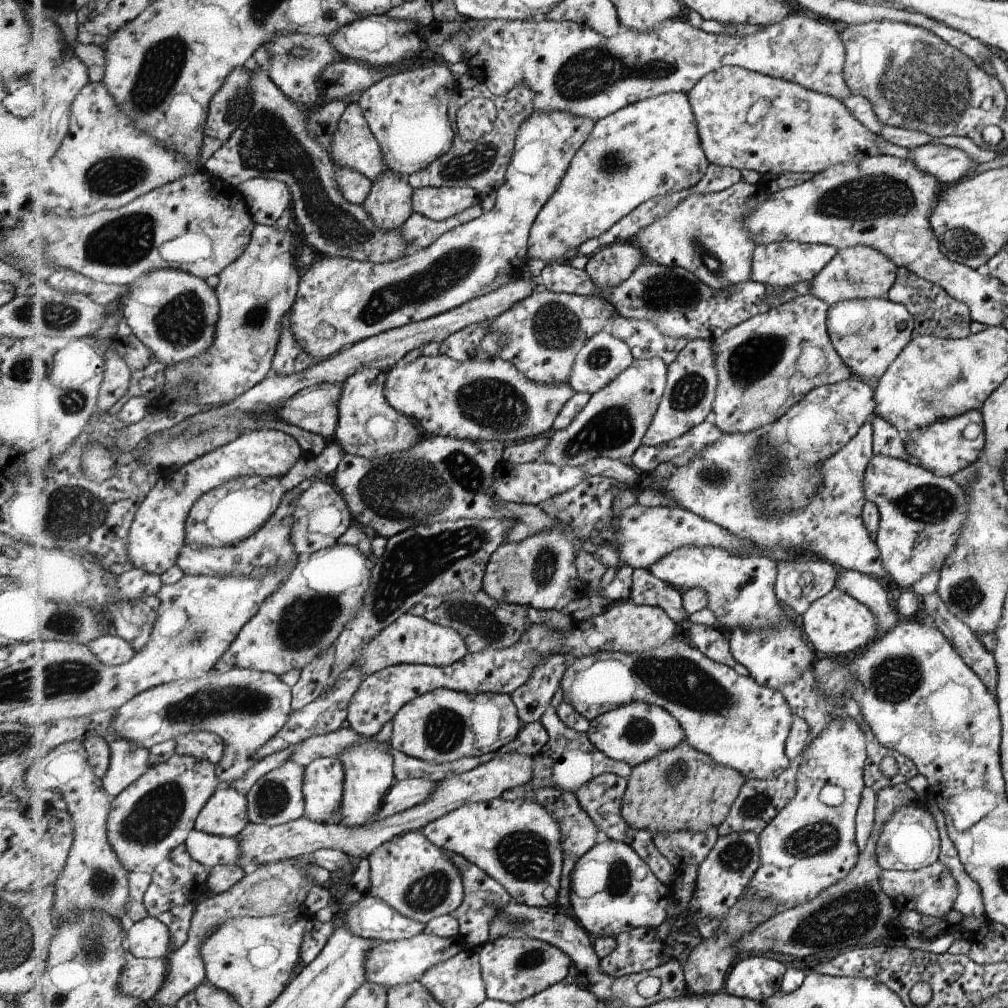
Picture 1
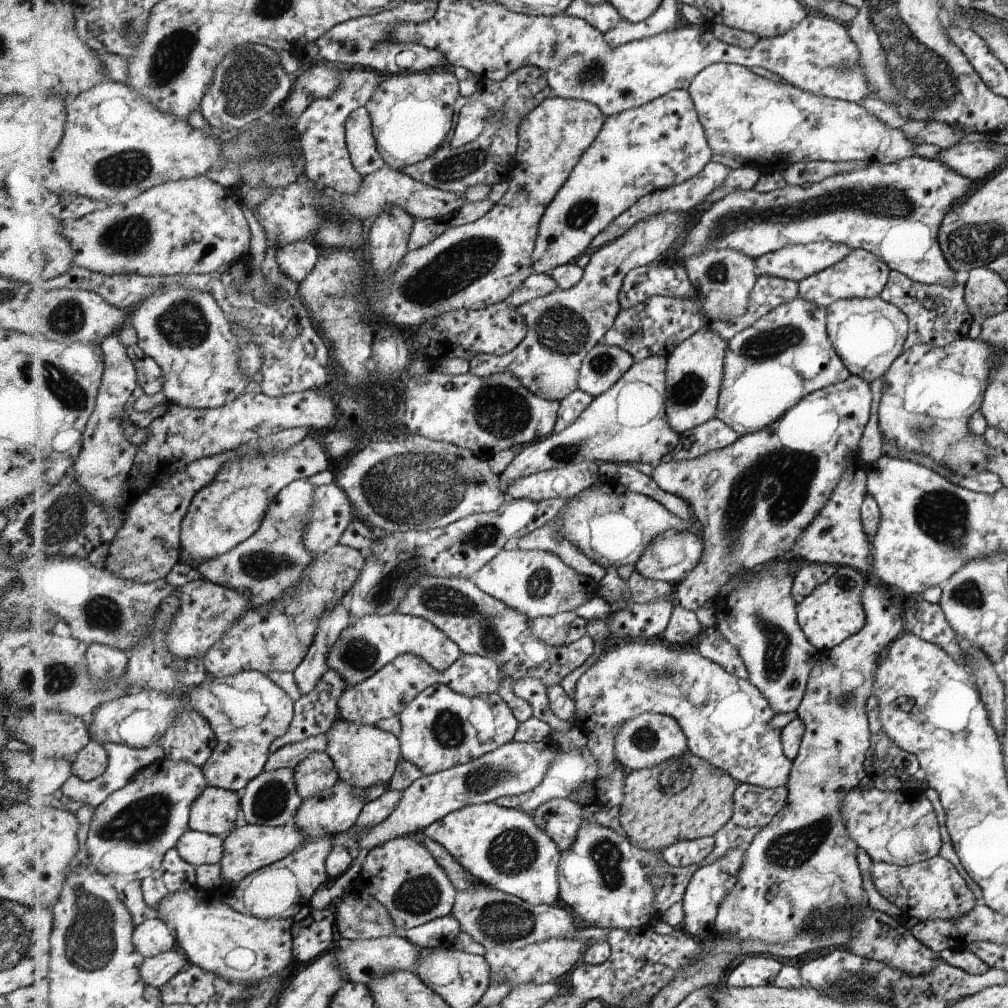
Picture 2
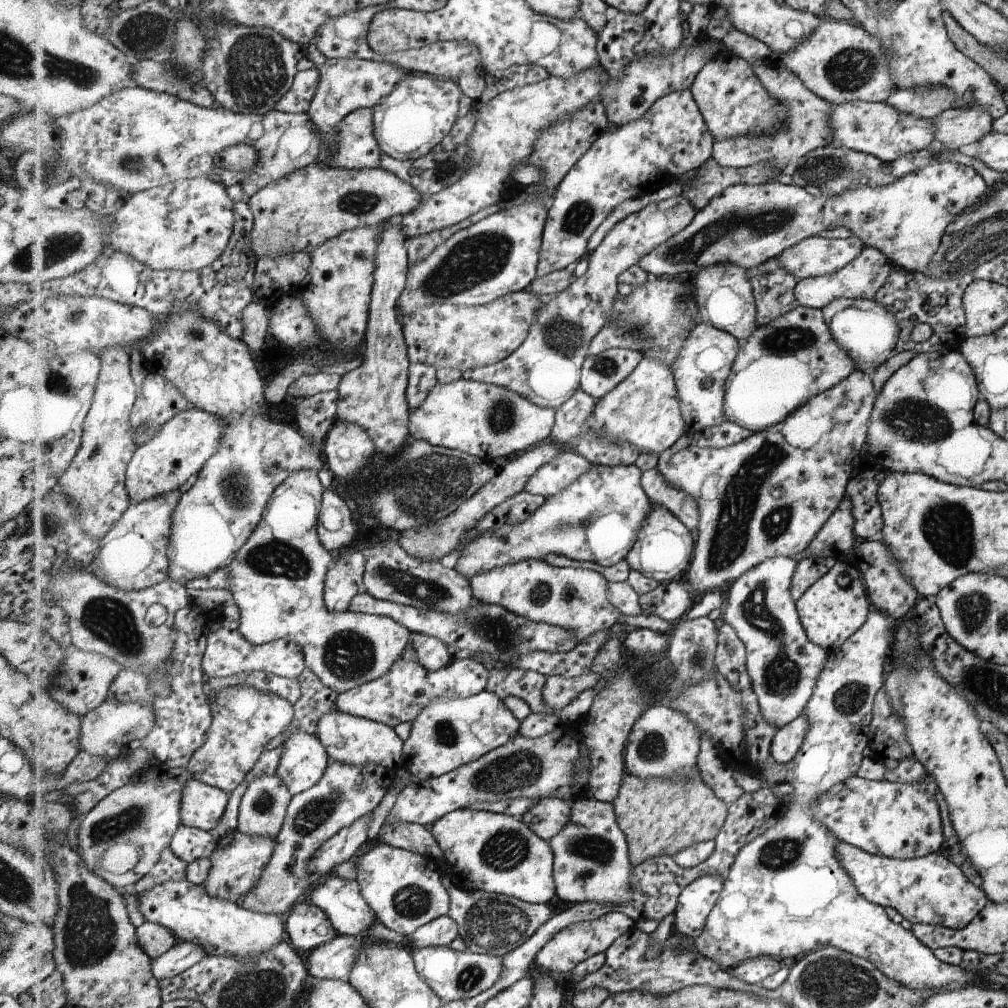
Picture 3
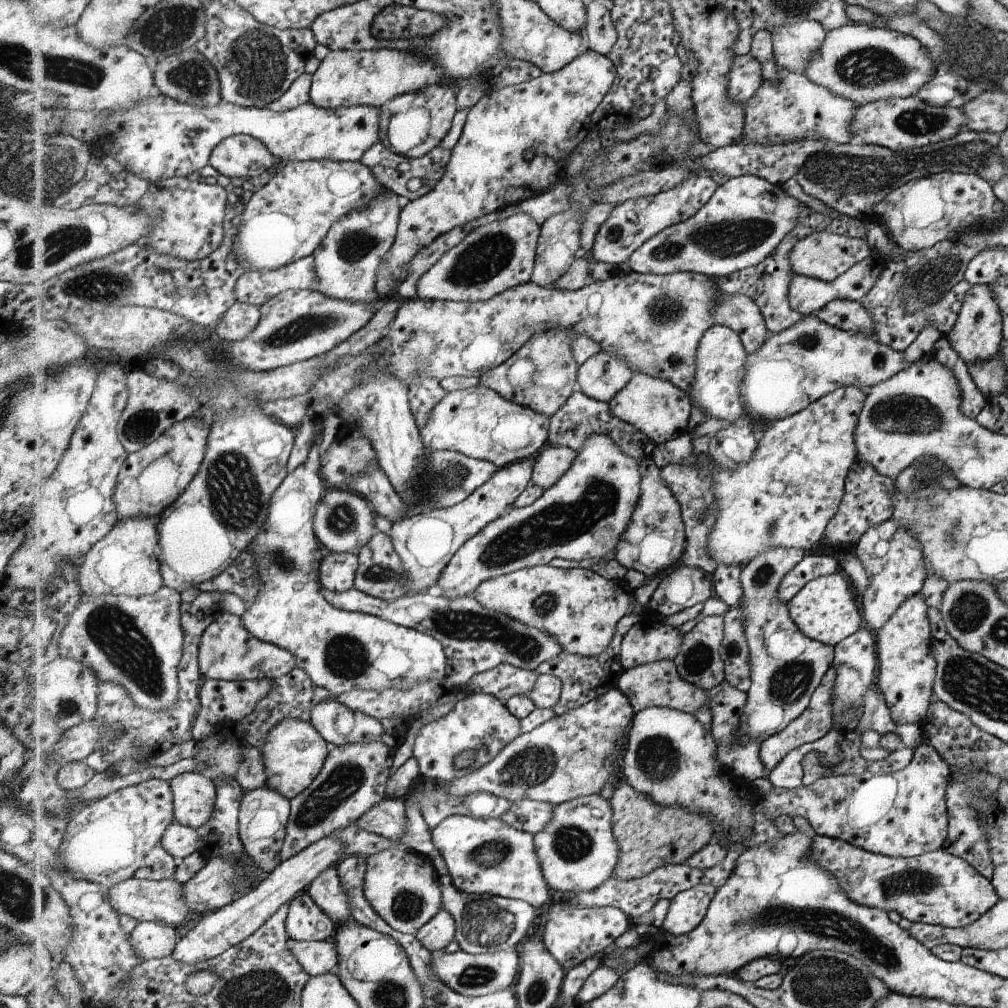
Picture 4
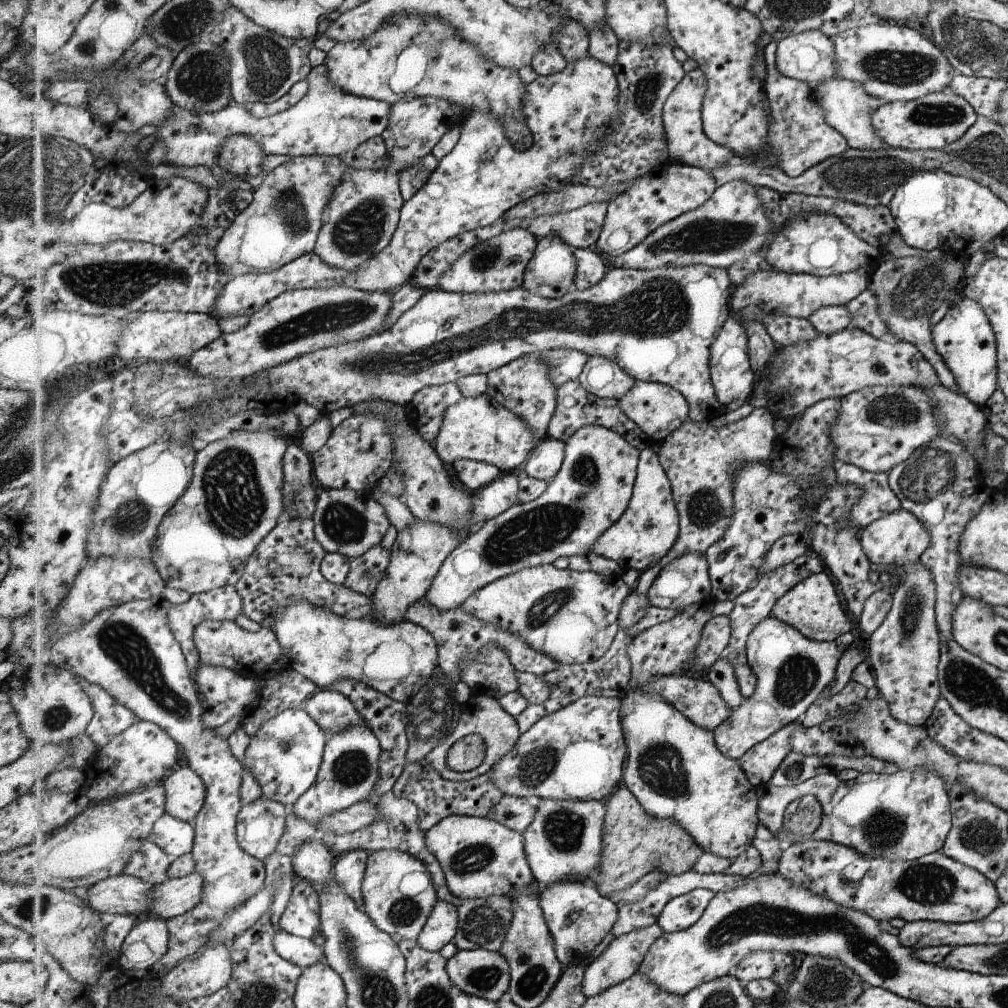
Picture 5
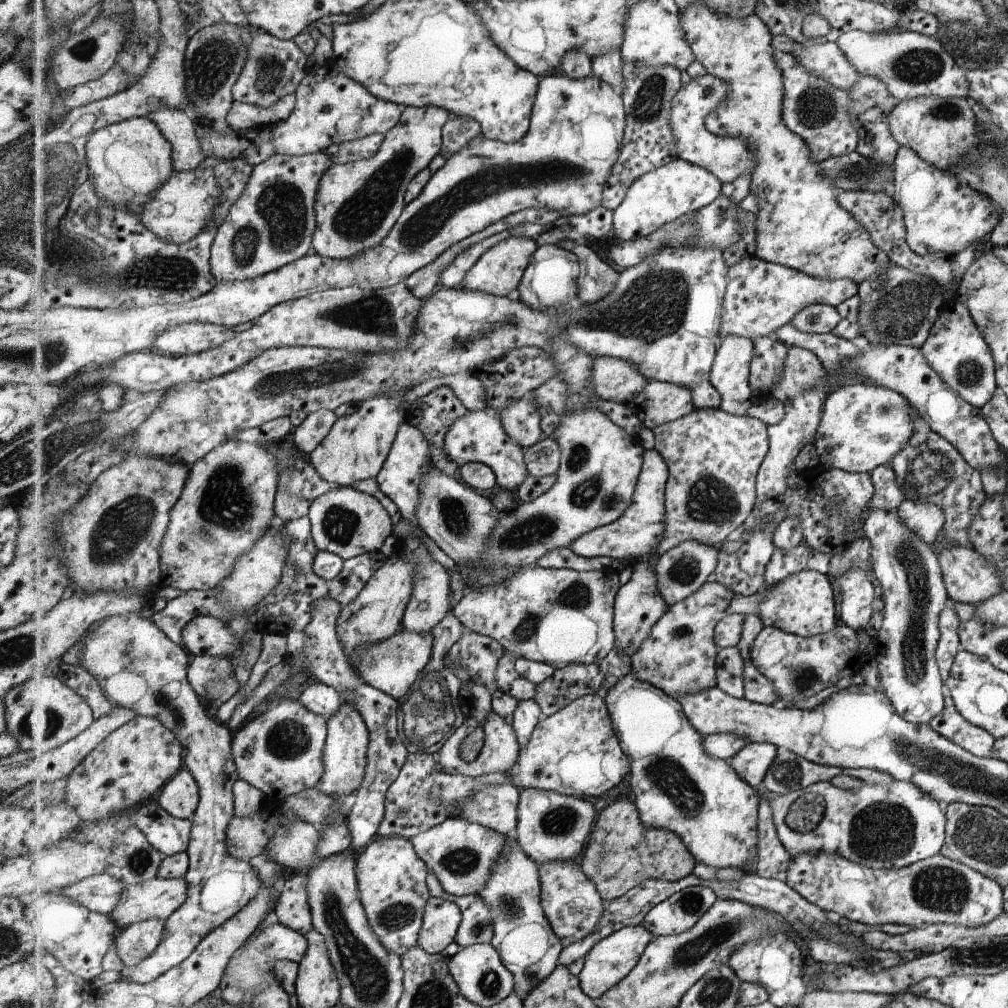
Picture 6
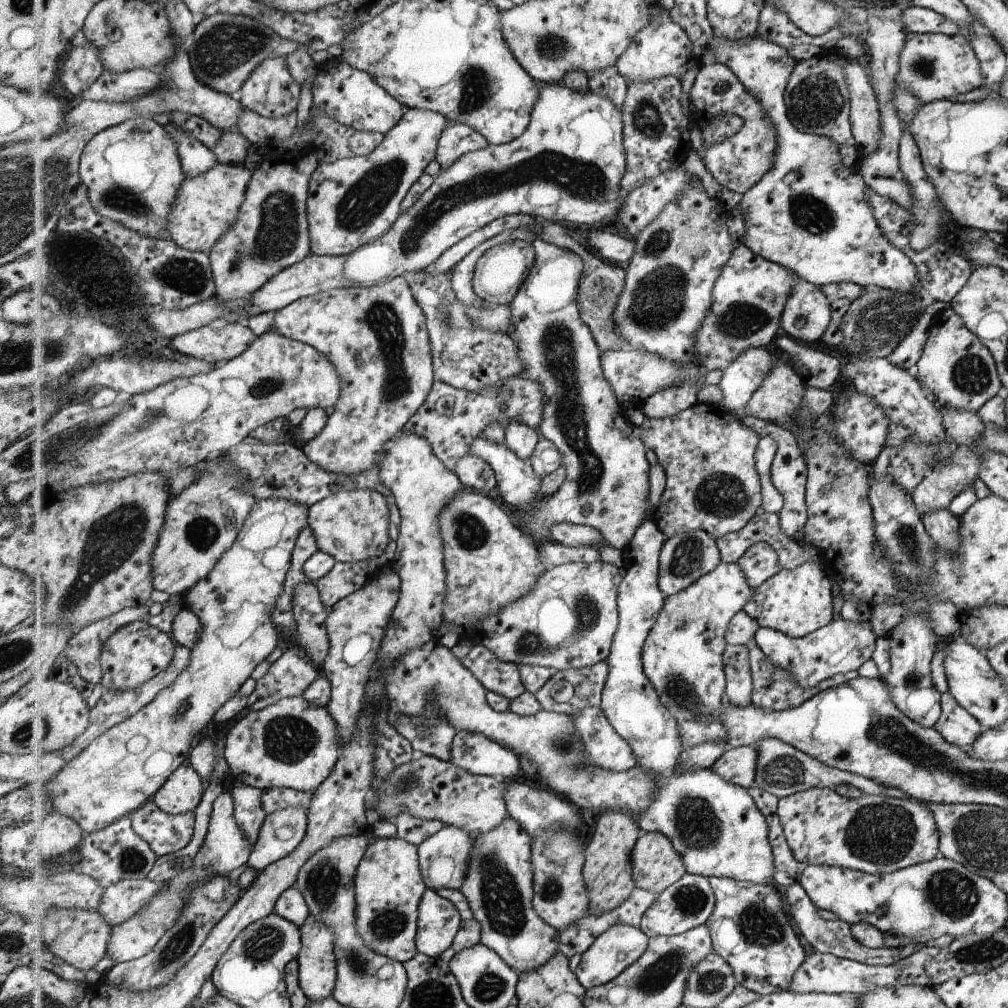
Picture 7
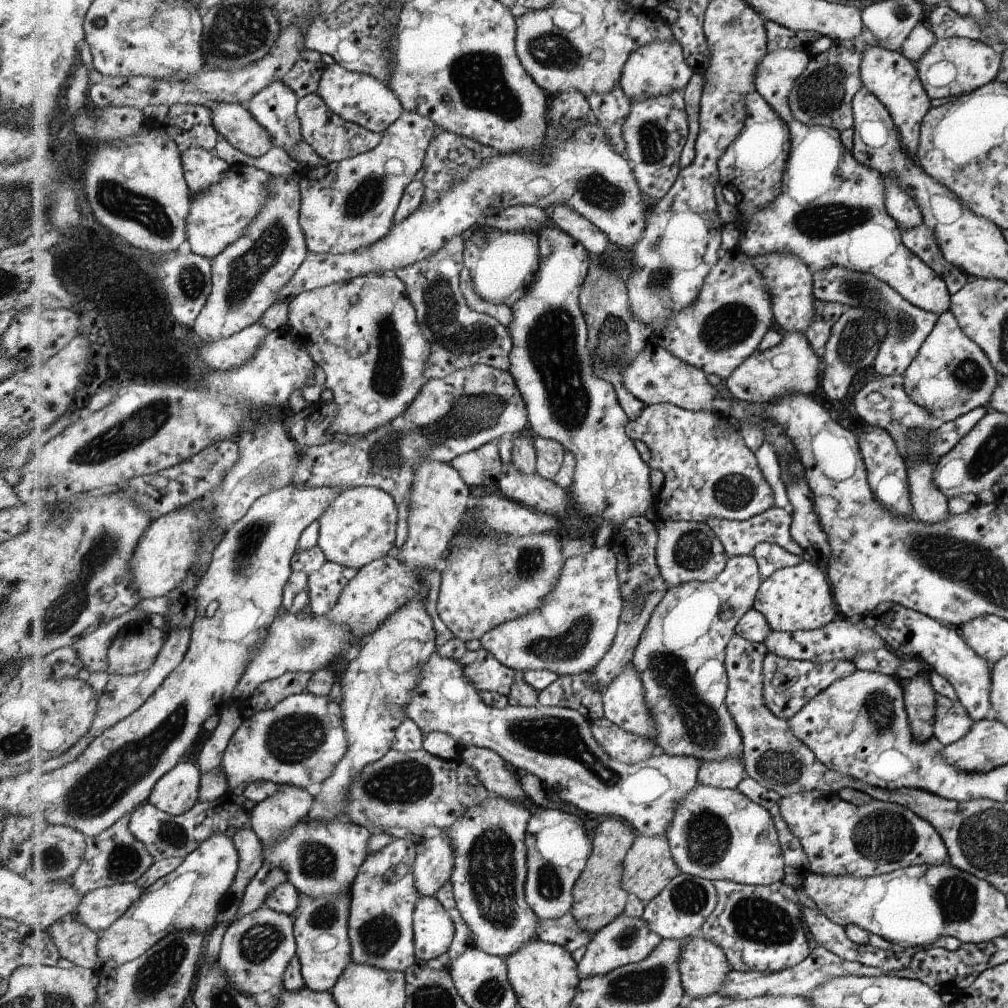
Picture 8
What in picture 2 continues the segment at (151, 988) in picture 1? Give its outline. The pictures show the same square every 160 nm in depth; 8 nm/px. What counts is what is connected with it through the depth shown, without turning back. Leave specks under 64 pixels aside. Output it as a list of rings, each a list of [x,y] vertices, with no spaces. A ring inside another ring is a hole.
[[[177,947],[160,955],[147,957],[140,968],[141,976],[147,984],[161,988],[189,965],[188,956]]]

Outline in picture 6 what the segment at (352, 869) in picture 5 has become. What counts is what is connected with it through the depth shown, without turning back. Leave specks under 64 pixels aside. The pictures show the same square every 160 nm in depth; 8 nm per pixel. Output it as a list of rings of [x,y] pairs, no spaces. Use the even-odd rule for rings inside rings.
[[[325,597],[312,604],[312,619],[304,628],[307,635],[308,666],[310,674],[315,680],[327,683],[340,692],[344,700],[351,702],[360,711],[368,724],[371,742],[368,750],[368,766],[365,771],[364,782],[354,795],[348,812],[350,829],[353,832],[353,850],[359,856],[361,851],[378,837],[378,828],[386,813],[386,796],[389,787],[398,779],[403,765],[408,759],[408,748],[399,738],[397,726],[397,712],[399,702],[385,691],[371,685],[363,676],[359,676],[359,669],[347,660],[342,642],[336,631],[337,621],[343,604],[332,597]]]

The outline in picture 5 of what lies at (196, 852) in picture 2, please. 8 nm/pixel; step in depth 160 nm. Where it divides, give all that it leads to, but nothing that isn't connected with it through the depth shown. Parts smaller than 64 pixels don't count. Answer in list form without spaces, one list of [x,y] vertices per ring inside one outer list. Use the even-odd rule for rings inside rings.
[[[165,812],[157,819],[151,839],[167,854],[180,857],[192,852],[195,835],[194,825]]]

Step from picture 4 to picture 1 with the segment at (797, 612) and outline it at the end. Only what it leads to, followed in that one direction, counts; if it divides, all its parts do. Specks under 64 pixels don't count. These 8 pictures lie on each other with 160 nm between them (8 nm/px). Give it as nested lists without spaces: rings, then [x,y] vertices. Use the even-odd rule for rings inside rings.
[[[835,587],[829,594],[818,598],[807,609],[807,612],[800,616],[800,627],[805,632],[806,638],[817,652],[823,654],[836,654],[837,656],[851,656],[864,650],[875,638],[877,638],[877,621],[874,612],[856,598],[853,598],[847,591]]]

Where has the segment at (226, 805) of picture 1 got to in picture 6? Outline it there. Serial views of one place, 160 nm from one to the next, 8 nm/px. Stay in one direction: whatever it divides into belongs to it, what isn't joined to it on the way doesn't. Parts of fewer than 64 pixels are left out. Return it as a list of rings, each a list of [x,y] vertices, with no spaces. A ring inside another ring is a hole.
[[[183,768],[156,797],[173,816],[192,819],[200,805],[200,786],[189,768]]]

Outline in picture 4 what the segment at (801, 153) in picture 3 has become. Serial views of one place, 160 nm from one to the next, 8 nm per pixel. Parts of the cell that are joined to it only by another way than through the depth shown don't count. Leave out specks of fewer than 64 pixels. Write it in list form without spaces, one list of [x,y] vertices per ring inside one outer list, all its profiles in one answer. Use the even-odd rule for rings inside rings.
[[[779,71],[780,78],[774,83],[763,81],[755,97],[746,109],[746,135],[743,143],[767,142],[783,144],[819,133],[830,142],[848,143],[855,138],[852,122],[857,109],[856,102],[836,95],[826,86],[813,82],[806,74]]]

